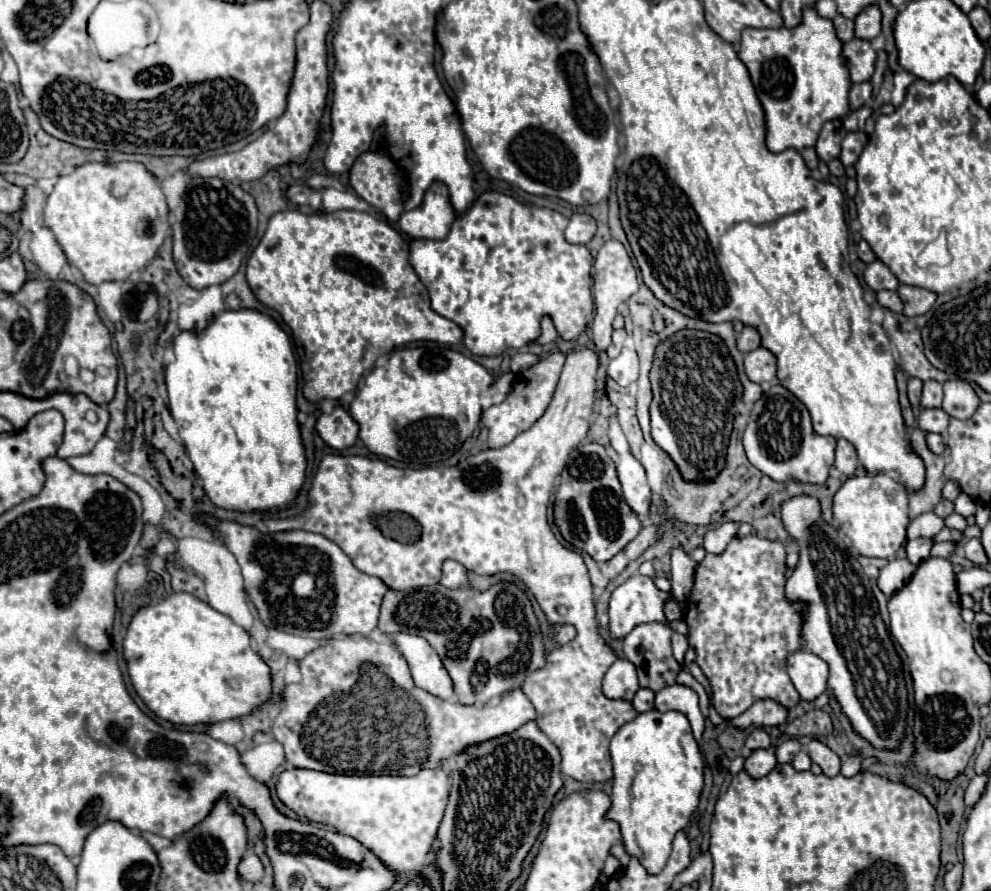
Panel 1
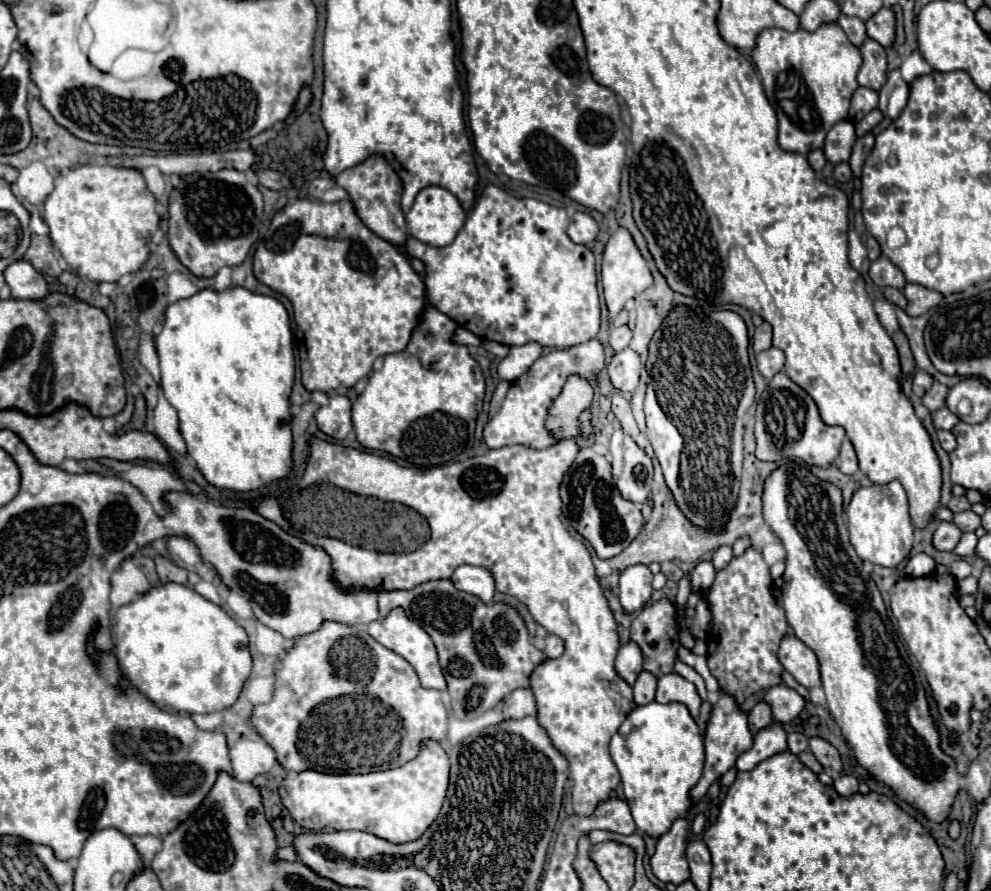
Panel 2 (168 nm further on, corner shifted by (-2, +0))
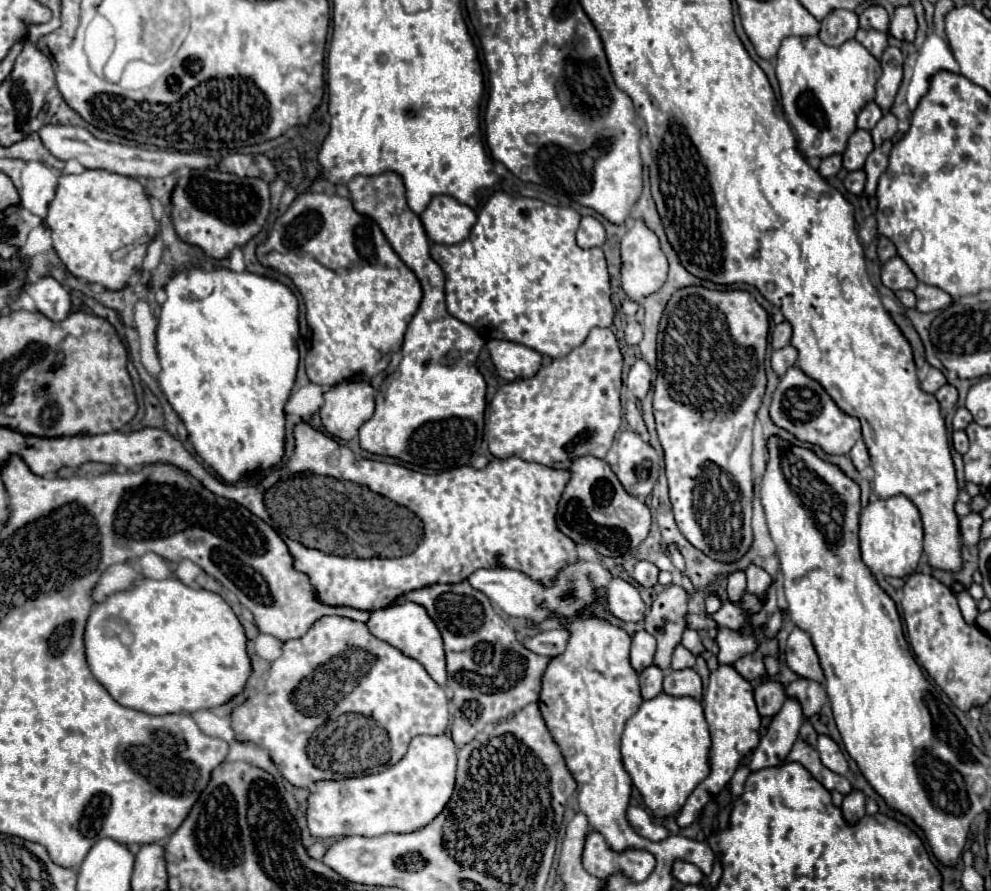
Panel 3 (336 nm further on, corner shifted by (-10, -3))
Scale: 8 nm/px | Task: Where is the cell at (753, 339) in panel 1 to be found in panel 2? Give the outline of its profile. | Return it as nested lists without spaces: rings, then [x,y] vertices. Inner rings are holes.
[[[765,321],[761,327],[755,329],[755,335],[753,335],[753,351],[759,353],[759,351],[765,351],[771,347],[771,337],[773,337],[773,327]]]

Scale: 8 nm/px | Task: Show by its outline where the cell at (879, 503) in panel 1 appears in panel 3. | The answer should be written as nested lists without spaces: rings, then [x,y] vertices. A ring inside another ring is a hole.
[[[903,494],[891,498],[877,498],[867,504],[861,512],[861,556],[873,574],[881,572],[885,576],[909,576],[915,572],[921,552],[923,552],[923,526],[917,506]]]

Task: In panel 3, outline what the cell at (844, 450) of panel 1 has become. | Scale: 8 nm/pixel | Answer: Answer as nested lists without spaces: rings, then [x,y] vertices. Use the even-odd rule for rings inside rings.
[[[857,440],[855,442],[855,446],[851,448],[851,452],[849,452],[849,458],[851,458],[851,462],[853,462],[853,466],[861,472],[863,468],[867,468],[869,466],[869,452],[867,452],[867,448],[865,448],[865,444],[863,444],[863,440]]]

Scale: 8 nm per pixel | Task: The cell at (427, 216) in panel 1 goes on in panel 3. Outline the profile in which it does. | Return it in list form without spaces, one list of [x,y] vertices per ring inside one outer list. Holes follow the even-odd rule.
[[[435,196],[421,214],[429,240],[447,246],[459,244],[463,238],[467,238],[475,220],[475,212],[451,196]]]

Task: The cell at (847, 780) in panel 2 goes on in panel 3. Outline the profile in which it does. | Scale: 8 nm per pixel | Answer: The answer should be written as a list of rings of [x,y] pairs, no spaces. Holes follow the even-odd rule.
[[[851,790],[849,794],[845,794],[841,810],[843,810],[845,820],[849,824],[855,824],[857,820],[861,820],[865,816],[865,794],[859,790]]]

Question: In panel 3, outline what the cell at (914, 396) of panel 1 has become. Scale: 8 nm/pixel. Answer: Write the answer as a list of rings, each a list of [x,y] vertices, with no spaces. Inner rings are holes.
[[[931,368],[929,374],[927,374],[927,378],[921,382],[921,388],[923,388],[925,392],[929,392],[929,394],[935,394],[935,392],[945,384],[945,382],[947,382],[945,376],[943,376],[939,370]]]

